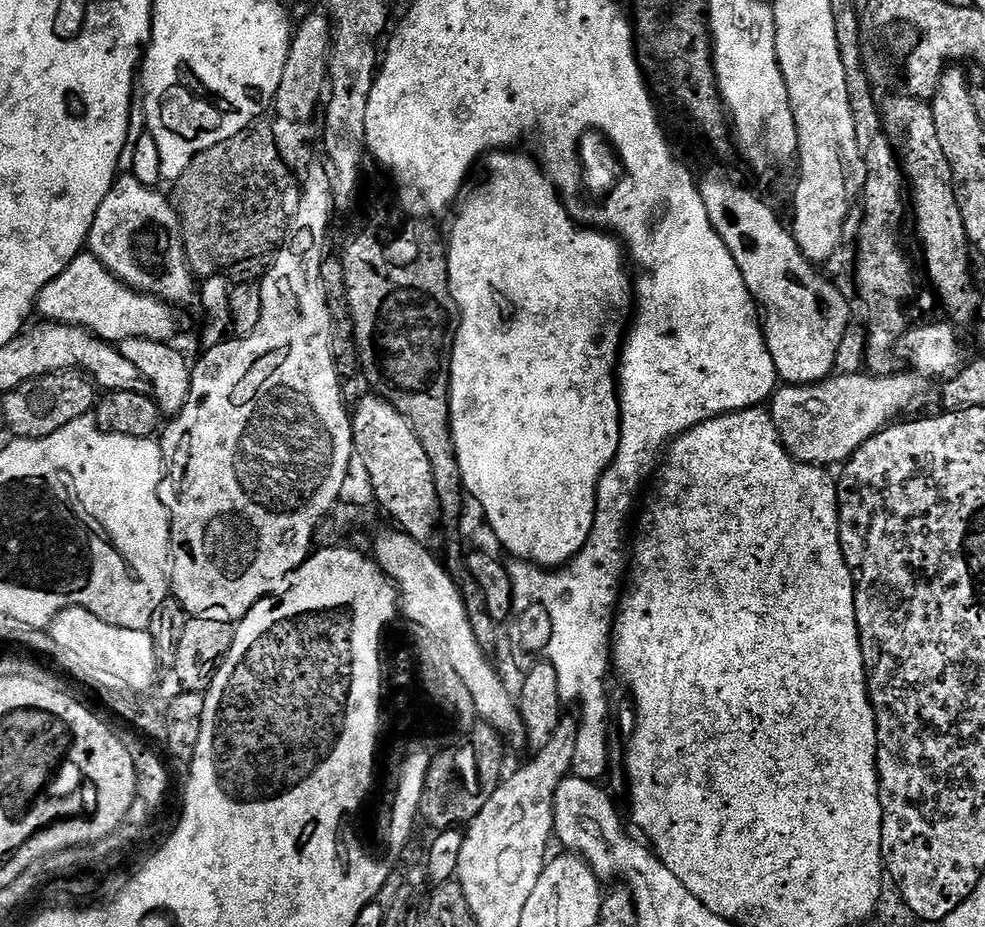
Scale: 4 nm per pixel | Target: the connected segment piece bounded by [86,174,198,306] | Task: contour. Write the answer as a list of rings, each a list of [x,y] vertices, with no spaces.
[[[124,174],[113,184],[110,194],[102,198],[102,206],[94,214],[88,234],[87,251],[106,266],[106,270],[147,296],[156,296],[173,306],[193,299],[198,284],[186,257],[170,247],[170,217],[162,194],[155,187],[147,188],[136,176]]]

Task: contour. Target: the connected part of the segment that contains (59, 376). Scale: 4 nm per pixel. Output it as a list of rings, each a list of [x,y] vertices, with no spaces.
[[[79,370],[51,372],[22,382],[13,392],[3,393],[4,420],[12,427],[12,436],[37,440],[62,430],[70,422],[89,415],[98,403],[98,389],[89,377]]]

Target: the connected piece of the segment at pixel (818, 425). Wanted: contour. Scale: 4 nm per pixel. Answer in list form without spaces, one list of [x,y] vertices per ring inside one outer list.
[[[856,372],[849,376],[833,374],[819,384],[777,387],[770,397],[770,411],[784,449],[803,464],[843,465],[868,439],[899,421],[903,412],[910,411],[927,394],[929,381],[919,372],[894,372],[868,376]]]

